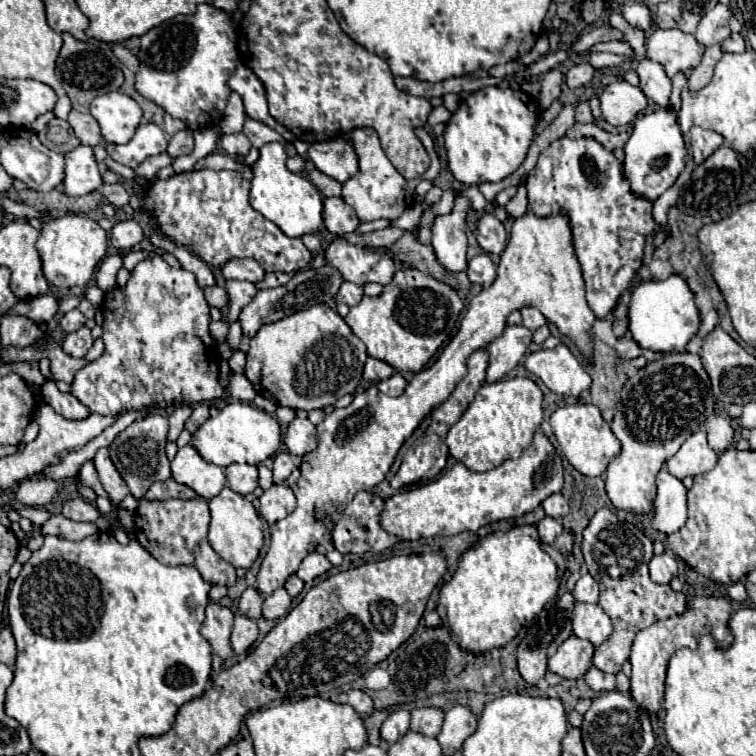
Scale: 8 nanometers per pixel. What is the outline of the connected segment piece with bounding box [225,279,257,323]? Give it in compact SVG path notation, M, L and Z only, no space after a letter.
M227 279L225 287L227 287L227 293L231 297L231 307L229 307L225 319L229 323L233 323L239 317L239 309L243 309L245 305L249 305L249 301L253 301L257 289L249 281L235 281L235 279Z

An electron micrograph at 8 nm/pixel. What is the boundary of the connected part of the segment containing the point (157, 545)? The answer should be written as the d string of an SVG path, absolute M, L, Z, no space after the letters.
M141 499L137 513L135 513L137 527L143 533L137 533L143 547L163 565L193 565L201 577L215 585L233 585L237 581L235 567L221 559L207 541L207 527L209 527L209 507L205 499L169 499L169 501L149 501Z

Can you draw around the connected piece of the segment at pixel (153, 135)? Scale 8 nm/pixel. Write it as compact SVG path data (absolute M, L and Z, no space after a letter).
M141 123L129 143L125 145L107 143L105 149L115 161L135 169L147 157L163 153L167 149L167 139L165 139L165 133L155 123Z

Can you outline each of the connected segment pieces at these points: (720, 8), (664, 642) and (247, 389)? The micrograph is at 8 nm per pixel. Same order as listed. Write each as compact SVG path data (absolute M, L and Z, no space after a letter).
M715 5L699 23L695 39L699 41L699 45L711 47L711 45L719 45L721 41L725 41L731 35L729 29L729 19L733 17L733 11L729 5Z
M725 595L695 597L683 615L677 615L677 617L671 617L665 621L657 621L635 637L633 649L631 649L631 665L633 665L631 695L639 709L645 709L647 713L657 713L661 709L667 661L673 655L673 651L677 651L677 647L685 647L685 645L693 647L695 639L701 633L713 633L713 637L717 637L723 643L723 647L727 647L733 641L733 631L729 629L731 613L733 613L733 603Z
M229 373L229 383L227 383L227 393L235 399L235 401L253 401L255 399L255 389L253 385L249 385L249 379L243 373Z

